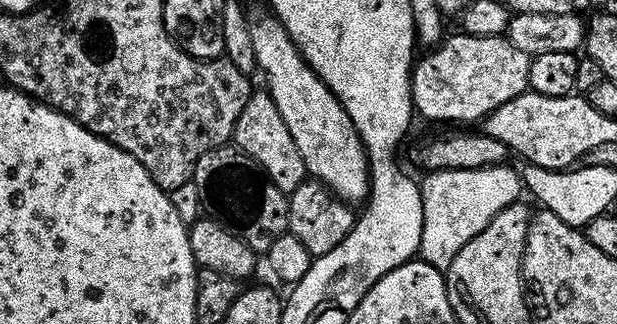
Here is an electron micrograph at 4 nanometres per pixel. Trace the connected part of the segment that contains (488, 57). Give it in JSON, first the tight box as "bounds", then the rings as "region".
{"bounds":[411,35,531,126],"region":[[[446,35],[430,56],[416,61],[411,73],[413,107],[425,120],[446,120],[455,126],[473,126],[484,121],[503,102],[529,88],[531,57],[511,46],[505,36]]]}

